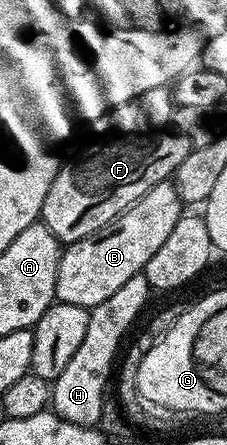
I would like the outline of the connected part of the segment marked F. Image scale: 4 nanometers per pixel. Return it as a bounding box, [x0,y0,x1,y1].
[40,79,210,245]

